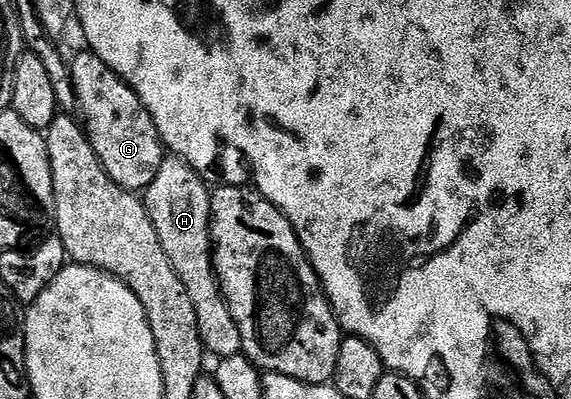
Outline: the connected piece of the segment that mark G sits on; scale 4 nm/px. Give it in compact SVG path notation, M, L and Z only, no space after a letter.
M83 52L71 58L70 68L72 85L76 89L76 103L79 112L84 112L82 124L88 141L110 179L128 193L139 194L148 189L150 183L154 183L154 175L158 175L158 167L162 167L166 156L164 142L140 96L113 69L106 67L96 53Z

